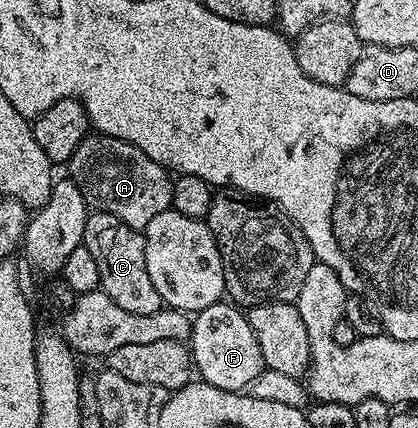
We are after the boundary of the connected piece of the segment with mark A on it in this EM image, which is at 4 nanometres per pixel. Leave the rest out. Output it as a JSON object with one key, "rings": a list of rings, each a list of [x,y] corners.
{"rings":[[[100,134],[86,135],[67,162],[68,179],[83,194],[86,205],[94,212],[115,214],[127,226],[144,230],[155,214],[163,214],[173,207],[173,181],[168,168],[147,158],[131,142]]]}

